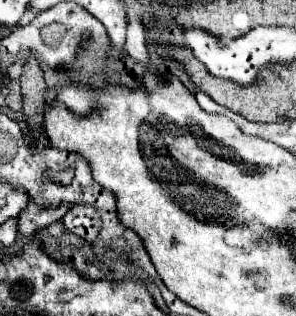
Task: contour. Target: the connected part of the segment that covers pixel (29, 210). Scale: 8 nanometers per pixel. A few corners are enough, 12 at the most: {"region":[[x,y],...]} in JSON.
{"region":[[29,206],[17,216],[17,232],[33,236],[61,220],[69,206]]}

